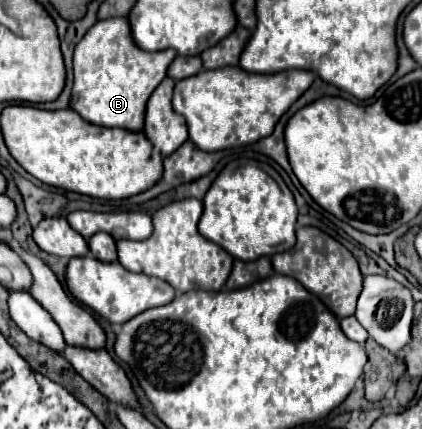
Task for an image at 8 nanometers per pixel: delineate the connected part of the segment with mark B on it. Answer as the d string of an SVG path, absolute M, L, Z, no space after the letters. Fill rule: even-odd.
M126 17L98 21L74 49L74 87L70 109L94 125L122 127L134 133L142 131L146 101L166 77L166 69L174 57L176 53L170 53L170 49L166 49L166 53L138 53L138 49L130 45Z

